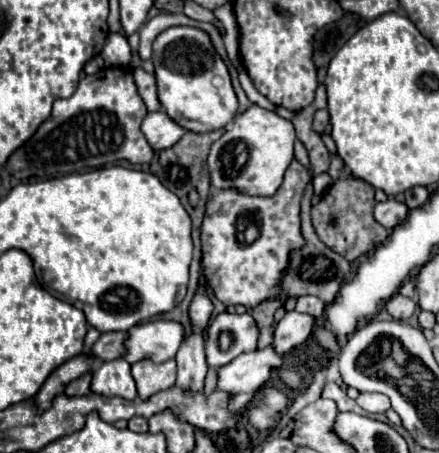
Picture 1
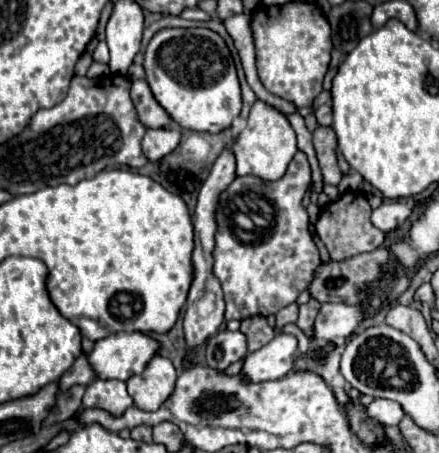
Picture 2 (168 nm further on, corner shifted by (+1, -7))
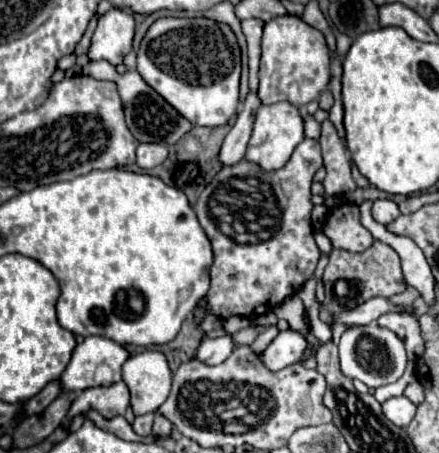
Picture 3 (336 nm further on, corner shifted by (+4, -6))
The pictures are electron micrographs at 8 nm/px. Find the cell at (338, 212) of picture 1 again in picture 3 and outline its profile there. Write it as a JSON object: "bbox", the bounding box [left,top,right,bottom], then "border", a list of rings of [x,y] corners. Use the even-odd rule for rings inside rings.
{"bbox":[324,203,374,253],"border":[[[342,203],[340,207],[332,207],[328,211],[324,233],[336,249],[346,249],[352,253],[366,251],[374,241],[370,231],[362,227],[358,207],[352,203]]]}

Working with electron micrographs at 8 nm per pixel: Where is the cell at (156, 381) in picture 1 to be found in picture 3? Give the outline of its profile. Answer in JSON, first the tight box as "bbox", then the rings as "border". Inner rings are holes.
{"bbox":[122,351,172,415],"border":[[[142,351],[122,365],[122,381],[130,389],[134,415],[154,413],[170,395],[172,371],[160,351]]]}

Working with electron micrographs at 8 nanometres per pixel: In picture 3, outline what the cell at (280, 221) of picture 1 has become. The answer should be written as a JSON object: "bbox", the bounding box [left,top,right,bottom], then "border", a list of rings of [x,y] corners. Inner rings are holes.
{"bbox":[192,139,320,325],"border":[[[304,139],[282,169],[264,171],[256,163],[242,159],[236,165],[224,167],[202,191],[194,203],[194,211],[212,243],[214,263],[210,267],[212,285],[206,303],[196,307],[192,313],[194,325],[198,325],[206,315],[216,315],[222,321],[234,315],[256,319],[258,315],[270,313],[276,303],[296,295],[314,275],[320,251],[314,243],[310,223],[310,211],[314,207],[310,185],[320,167],[320,143],[314,139]],[[218,207],[224,207],[224,211],[242,219],[250,233],[258,227],[260,241],[256,245],[240,245],[226,237],[218,229],[218,219],[210,213],[210,209]]]}

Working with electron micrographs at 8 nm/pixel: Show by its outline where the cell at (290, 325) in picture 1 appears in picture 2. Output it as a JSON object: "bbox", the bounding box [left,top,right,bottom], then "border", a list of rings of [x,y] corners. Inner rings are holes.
{"bbox":[313,304,363,340],"border":[[[323,304],[313,324],[313,340],[345,340],[361,322],[363,308],[347,304]]]}

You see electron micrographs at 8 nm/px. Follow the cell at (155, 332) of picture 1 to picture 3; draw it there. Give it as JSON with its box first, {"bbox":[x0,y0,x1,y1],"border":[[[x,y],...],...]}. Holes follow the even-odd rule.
{"bbox":[60,337,128,391],"border":[[[86,337],[78,343],[72,351],[70,363],[60,375],[60,389],[62,391],[84,391],[98,385],[110,385],[120,381],[120,367],[128,359],[128,353],[122,345],[112,343],[112,339],[100,337]],[[98,369],[110,369],[108,373],[98,373]]]}

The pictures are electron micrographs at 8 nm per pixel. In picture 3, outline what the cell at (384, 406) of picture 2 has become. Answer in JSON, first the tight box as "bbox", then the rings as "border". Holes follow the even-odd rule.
{"bbox":[382,395,416,427],"border":[[[404,395],[388,399],[386,403],[382,403],[382,409],[384,409],[384,415],[398,427],[406,427],[416,413],[416,405]]]}

